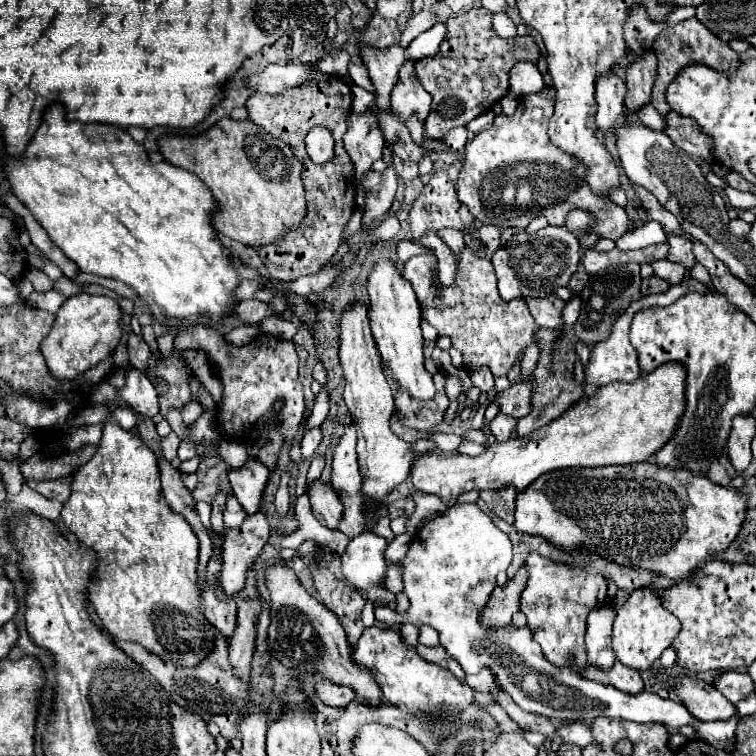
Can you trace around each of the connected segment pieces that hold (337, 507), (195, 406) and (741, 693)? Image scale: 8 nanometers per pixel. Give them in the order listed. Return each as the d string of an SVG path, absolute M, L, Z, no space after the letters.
M316 479L316 481L308 481L306 483L306 495L310 499L310 507L312 507L312 515L326 525L328 529L336 529L338 527L338 519L342 519L342 503L338 503L338 497L334 497L334 491L330 487L330 483Z
M190 399L186 405L182 405L180 415L182 415L184 423L186 423L186 425L190 425L190 423L194 423L194 419L198 419L198 417L200 417L200 413L202 413L202 411L204 411L204 409L202 409L202 405L198 403L198 399Z
M722 671L716 681L714 687L730 701L730 703L738 703L740 699L744 699L746 695L750 695L754 691L754 683L750 679L748 673L738 673L738 671Z

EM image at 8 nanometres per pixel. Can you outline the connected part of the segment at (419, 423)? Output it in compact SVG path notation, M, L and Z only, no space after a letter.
M442 371L434 373L434 383L436 383L436 399L434 401L416 401L408 393L404 393L402 387L398 387L396 399L394 399L394 409L396 409L396 415L402 425L430 433L432 429L436 429L442 423L444 411L450 405L450 399L444 393L446 375L442 375Z

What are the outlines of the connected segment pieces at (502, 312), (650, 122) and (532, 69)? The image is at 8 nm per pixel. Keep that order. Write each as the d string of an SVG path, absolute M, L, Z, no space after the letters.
M464 249L458 259L456 283L442 287L442 291L434 291L432 287L432 267L436 267L434 255L416 255L406 261L402 275L412 283L428 323L436 327L440 337L446 335L452 339L452 345L464 355L464 367L468 371L488 367L496 377L506 375L514 361L524 355L526 347L538 345L534 337L536 321L528 313L526 301L502 301L496 289L494 267L488 259L478 257L472 249Z
M652 105L642 107L642 111L638 111L638 119L640 119L646 127L650 127L650 129L654 129L654 131L664 131L664 127L666 127L664 117L662 117Z
M530 61L516 63L508 73L508 83L510 83L510 91L514 91L516 95L538 93L544 87L544 79L538 67Z

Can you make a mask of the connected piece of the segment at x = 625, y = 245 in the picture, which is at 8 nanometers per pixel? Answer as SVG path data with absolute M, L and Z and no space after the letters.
M648 221L640 227L636 227L634 231L628 231L626 235L616 239L618 249L640 249L640 247L648 247L648 245L656 245L656 243L666 243L666 235L662 231L662 227L658 227L658 223Z

